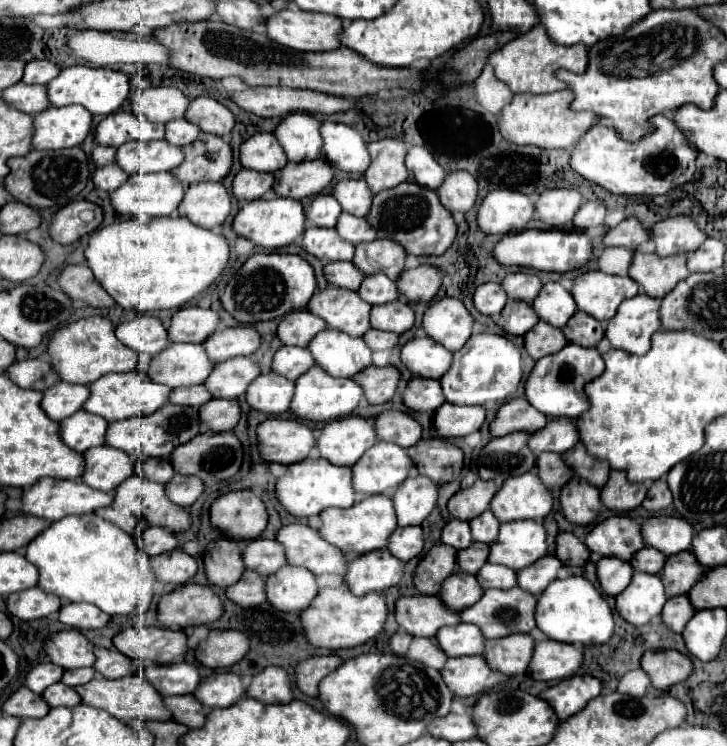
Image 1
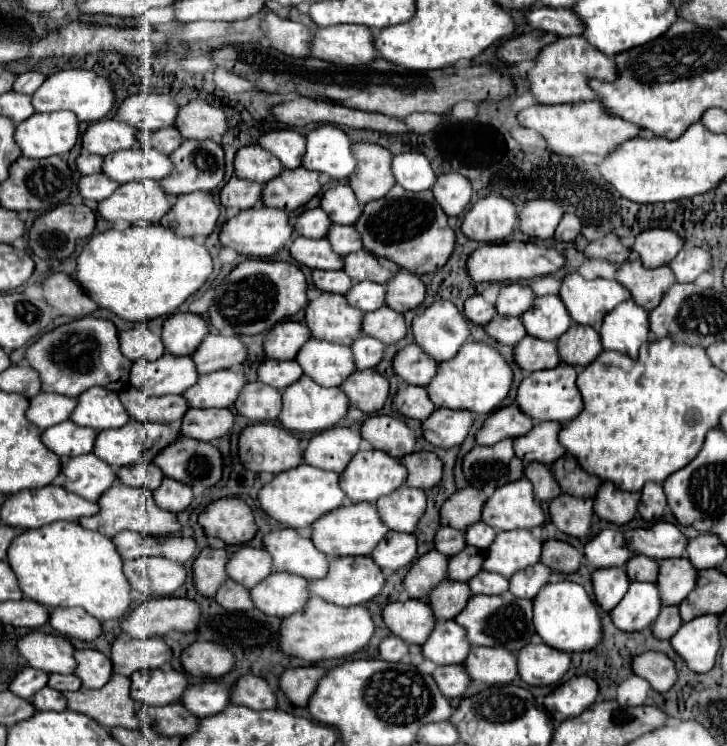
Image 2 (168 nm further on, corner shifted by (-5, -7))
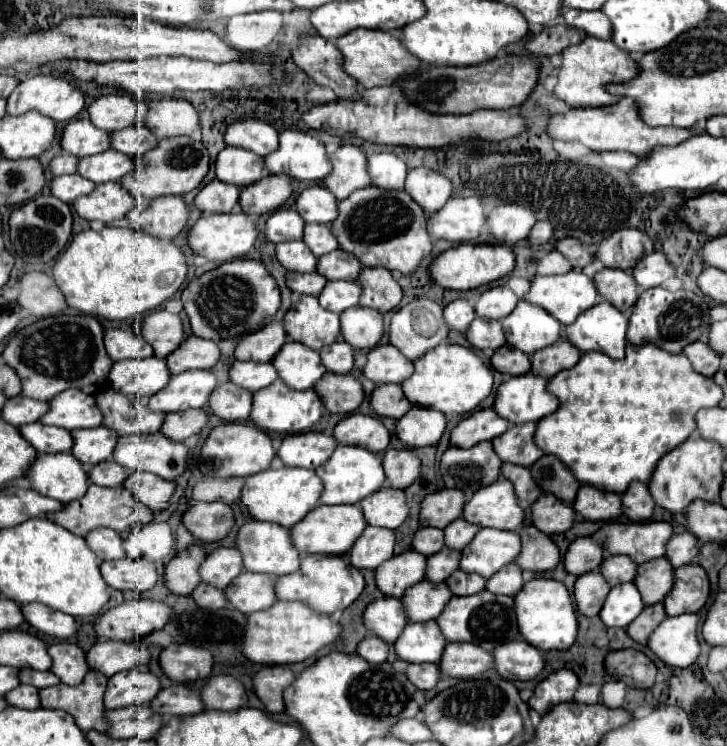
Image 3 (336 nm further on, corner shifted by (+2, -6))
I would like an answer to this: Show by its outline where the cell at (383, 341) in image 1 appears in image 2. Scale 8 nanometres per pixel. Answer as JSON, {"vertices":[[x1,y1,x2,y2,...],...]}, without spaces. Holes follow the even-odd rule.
{"vertices":[[360,337,352,343,356,369,374,369,384,353,384,345,372,337]]}

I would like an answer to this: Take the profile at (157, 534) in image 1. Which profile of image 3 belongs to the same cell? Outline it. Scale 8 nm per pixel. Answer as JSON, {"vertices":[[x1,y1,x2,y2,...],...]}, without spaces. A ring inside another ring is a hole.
{"vertices":[[97,528,97,530,91,530,87,536,85,536,89,548,101,558,101,560,119,560,119,558,125,558,127,552,123,548,123,540,121,536,111,530,111,528]]}

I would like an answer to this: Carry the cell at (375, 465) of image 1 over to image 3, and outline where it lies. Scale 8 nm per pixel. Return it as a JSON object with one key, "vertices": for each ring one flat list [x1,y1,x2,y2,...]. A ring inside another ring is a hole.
{"vertices":[[341,444,333,452,329,462,323,464,321,468,317,468,315,472,321,476,321,480,325,484,325,492,321,496,323,504,359,504,365,496,371,496,373,492,381,490,387,480,377,454,373,454,365,448,341,446]]}

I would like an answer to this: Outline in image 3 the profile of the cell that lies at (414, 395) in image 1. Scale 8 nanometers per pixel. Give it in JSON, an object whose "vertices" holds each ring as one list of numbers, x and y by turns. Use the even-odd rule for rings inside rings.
{"vertices":[[385,384,373,390,371,406,379,416,399,420,401,416,405,416,405,412,409,412,411,402,405,400,405,394,401,392,399,384]]}

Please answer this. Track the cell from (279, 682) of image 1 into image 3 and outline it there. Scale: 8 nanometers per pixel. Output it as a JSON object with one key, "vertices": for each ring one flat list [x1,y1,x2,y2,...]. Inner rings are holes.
{"vertices":[[227,674,211,676,201,690,201,698,205,700,205,708,213,710,237,710,247,706,247,692,243,682]]}

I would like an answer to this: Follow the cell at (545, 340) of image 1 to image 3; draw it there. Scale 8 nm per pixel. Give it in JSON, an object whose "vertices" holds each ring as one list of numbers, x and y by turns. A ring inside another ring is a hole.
{"vertices":[[501,346,499,350,495,350,495,354,491,356,491,364,509,376,519,376,519,374,527,374,531,370,531,360,529,354,515,350,511,346]]}

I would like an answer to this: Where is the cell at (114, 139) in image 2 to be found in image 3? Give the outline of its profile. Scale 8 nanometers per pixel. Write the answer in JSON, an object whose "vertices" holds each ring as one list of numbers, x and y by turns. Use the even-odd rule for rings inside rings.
{"vertices":[[81,118,67,124,61,136,61,148,67,154,85,158,85,156,109,150,109,136,111,132,105,132,93,126,87,118]]}

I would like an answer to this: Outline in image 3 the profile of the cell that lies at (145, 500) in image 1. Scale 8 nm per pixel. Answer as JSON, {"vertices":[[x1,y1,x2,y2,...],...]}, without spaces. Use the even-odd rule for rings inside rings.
{"vertices":[[91,484,83,498,69,502,61,512,47,514,47,518,79,536,87,536,87,532,91,532,99,526,107,526,117,532,123,532,123,530,131,528,133,524,147,524,153,520,153,512,149,508,145,508,145,504,135,500,133,494,123,486,121,488,103,488,103,486]]}

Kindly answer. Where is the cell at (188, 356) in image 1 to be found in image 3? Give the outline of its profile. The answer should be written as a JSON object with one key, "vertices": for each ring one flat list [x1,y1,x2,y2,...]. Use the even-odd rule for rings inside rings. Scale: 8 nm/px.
{"vertices":[[145,358,145,360,121,360,115,362,109,374,111,386,127,396,141,398,153,396,165,384,169,384,169,366,167,360,161,358]]}

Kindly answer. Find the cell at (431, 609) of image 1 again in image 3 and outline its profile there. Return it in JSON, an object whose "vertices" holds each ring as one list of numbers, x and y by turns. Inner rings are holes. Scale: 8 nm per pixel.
{"vertices":[[379,598,365,608,363,614,365,626,385,642,393,644,401,636,403,628,409,624,405,604,399,598]]}

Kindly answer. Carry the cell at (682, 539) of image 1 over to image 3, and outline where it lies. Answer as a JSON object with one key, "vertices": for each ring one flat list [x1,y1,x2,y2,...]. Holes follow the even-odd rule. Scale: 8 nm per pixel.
{"vertices":[[645,522,645,524,607,524,605,532,605,548,607,554,625,554,633,562,643,564,655,558,665,556,665,548,669,538,673,536,673,526,669,522]]}

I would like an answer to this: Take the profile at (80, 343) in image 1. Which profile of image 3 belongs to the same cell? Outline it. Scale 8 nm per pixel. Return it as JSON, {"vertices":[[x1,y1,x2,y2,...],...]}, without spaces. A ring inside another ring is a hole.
{"vertices":[[61,314,37,320,25,326,3,350,5,362,21,376,23,392,35,400,53,400,67,388,79,388,87,394,97,394,109,388,109,368,113,360,105,352,103,328,97,318,85,314]]}

